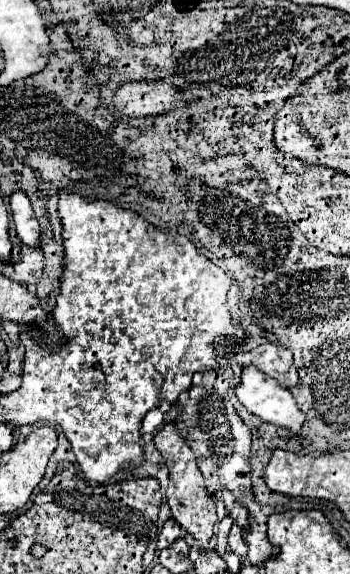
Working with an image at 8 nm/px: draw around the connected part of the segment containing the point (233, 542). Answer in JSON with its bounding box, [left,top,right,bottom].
[228,523,248,557]

